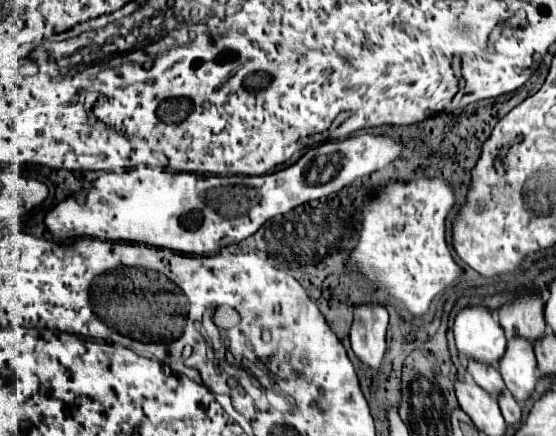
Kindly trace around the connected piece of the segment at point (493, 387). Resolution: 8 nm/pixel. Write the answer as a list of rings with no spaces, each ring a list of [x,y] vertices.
[[[469,362],[469,374],[493,398],[499,398],[505,392],[505,382],[493,366],[477,366],[477,362]]]

